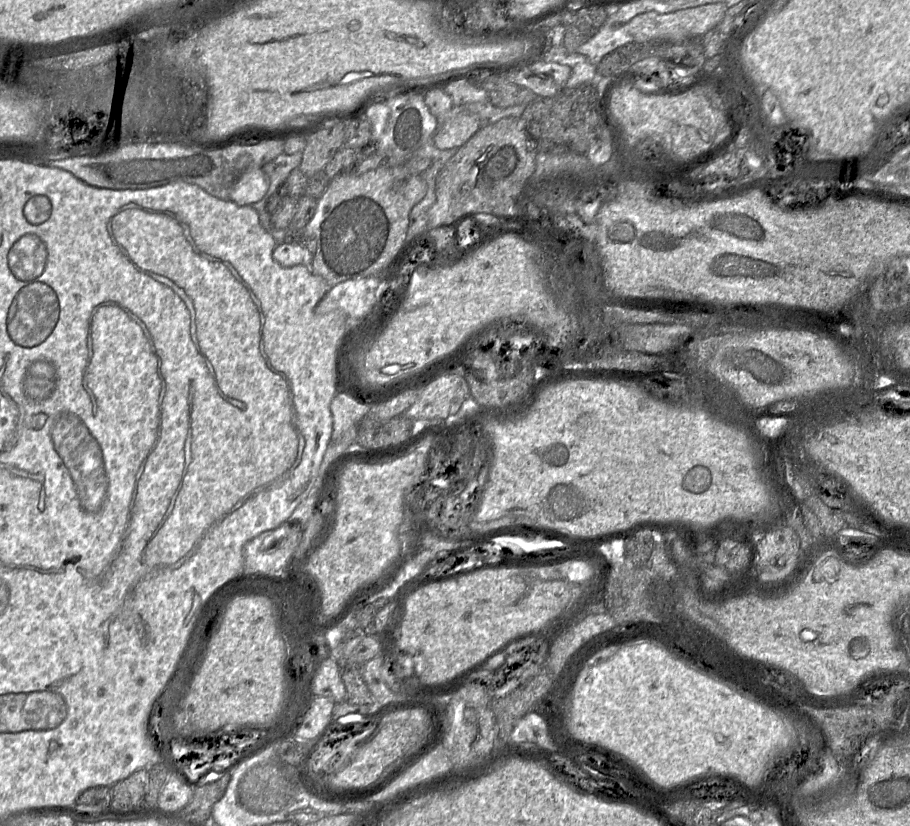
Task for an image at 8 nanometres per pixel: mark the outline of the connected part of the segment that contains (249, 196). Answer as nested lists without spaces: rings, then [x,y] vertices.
[[[262,168],[247,169],[233,184],[229,199],[238,205],[252,205],[263,198],[268,187]]]

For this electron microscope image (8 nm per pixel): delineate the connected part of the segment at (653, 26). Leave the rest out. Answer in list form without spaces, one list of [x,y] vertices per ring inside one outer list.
[[[711,3],[669,13],[650,11],[635,16],[628,23],[628,32],[634,42],[638,43],[682,42],[689,38],[702,38],[708,31],[719,25],[727,9],[723,3]]]

